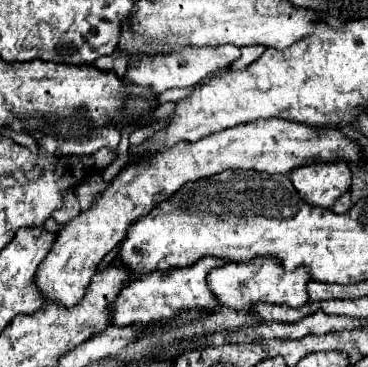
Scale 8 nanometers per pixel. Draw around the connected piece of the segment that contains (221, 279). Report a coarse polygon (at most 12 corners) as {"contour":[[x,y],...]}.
{"contour":[[223,264],[207,286],[221,306],[307,304],[305,268]]}

